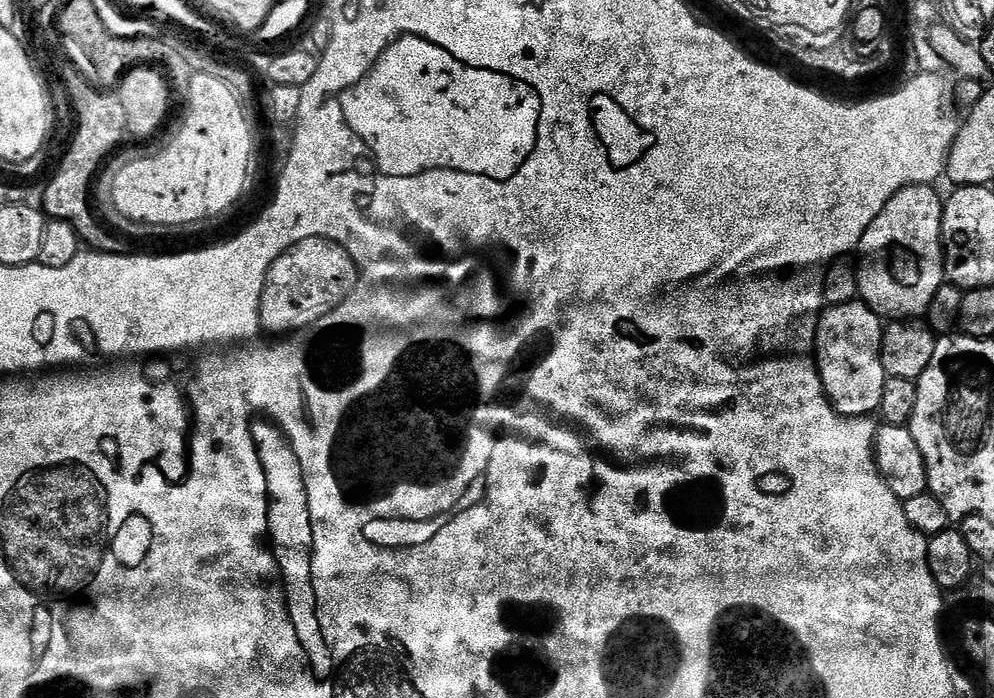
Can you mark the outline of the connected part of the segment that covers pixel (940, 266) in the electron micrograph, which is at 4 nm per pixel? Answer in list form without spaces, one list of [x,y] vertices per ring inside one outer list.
[[[926,184],[898,190],[882,206],[882,214],[870,222],[870,230],[862,234],[858,249],[860,296],[863,303],[885,317],[916,318],[927,313],[934,294],[946,283],[944,243],[940,241],[944,200],[936,190]]]

